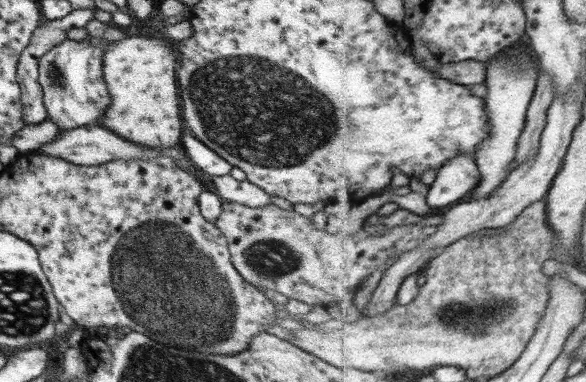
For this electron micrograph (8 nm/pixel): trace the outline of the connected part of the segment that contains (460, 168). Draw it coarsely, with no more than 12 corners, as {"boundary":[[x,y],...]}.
{"boundary":[[477,155],[453,158],[430,186],[443,212],[482,180]]}

